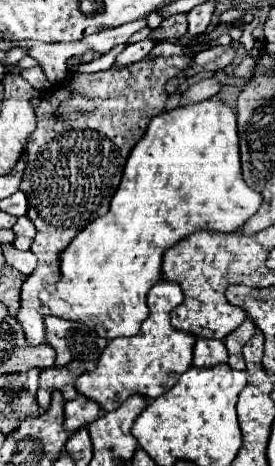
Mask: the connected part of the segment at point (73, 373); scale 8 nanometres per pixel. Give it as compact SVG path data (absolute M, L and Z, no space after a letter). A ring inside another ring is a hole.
M71 360L67 366L51 366L45 368L41 372L41 380L39 380L39 392L37 392L37 402L41 408L49 408L51 402L51 392L53 390L61 390L65 400L73 400L79 392L75 388L75 380L85 374L91 372L95 368L93 362L81 362L81 360Z

